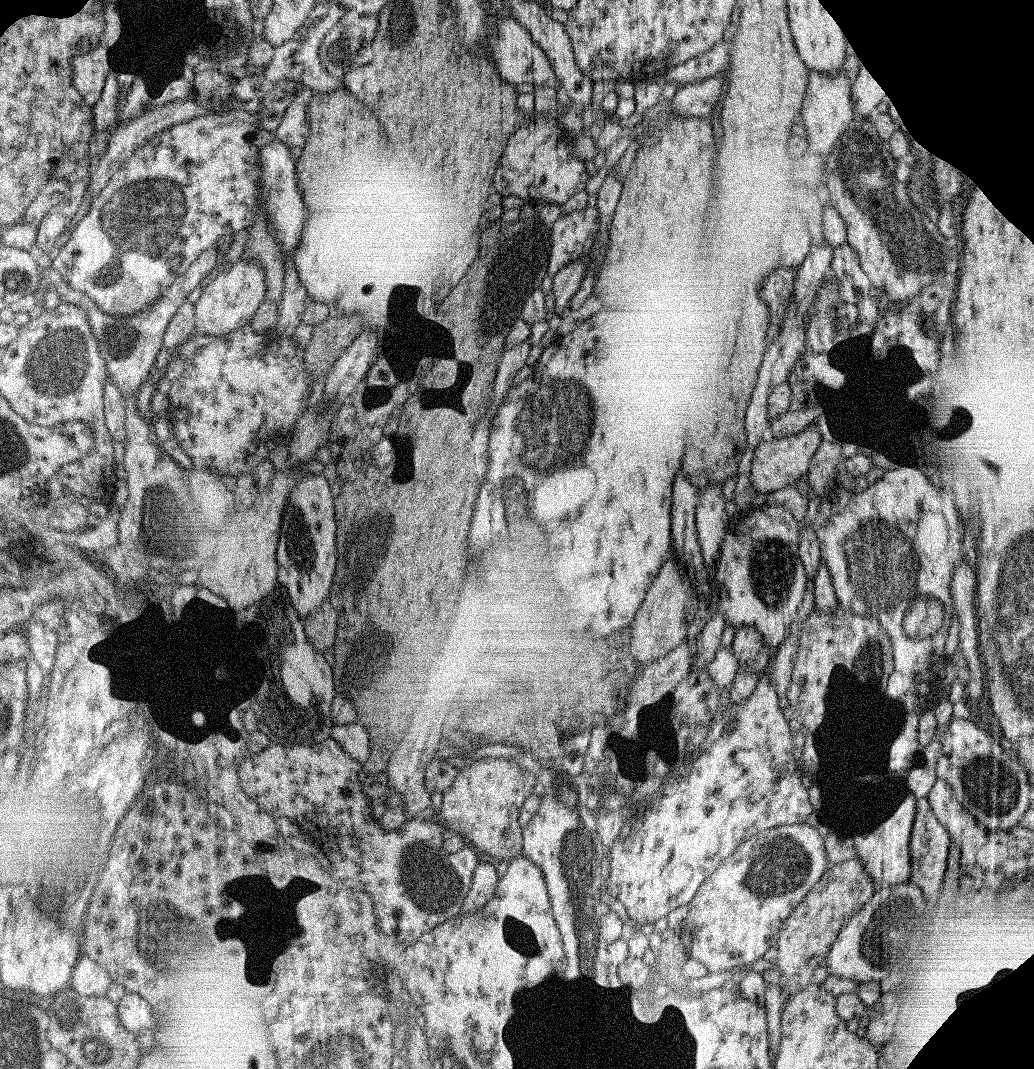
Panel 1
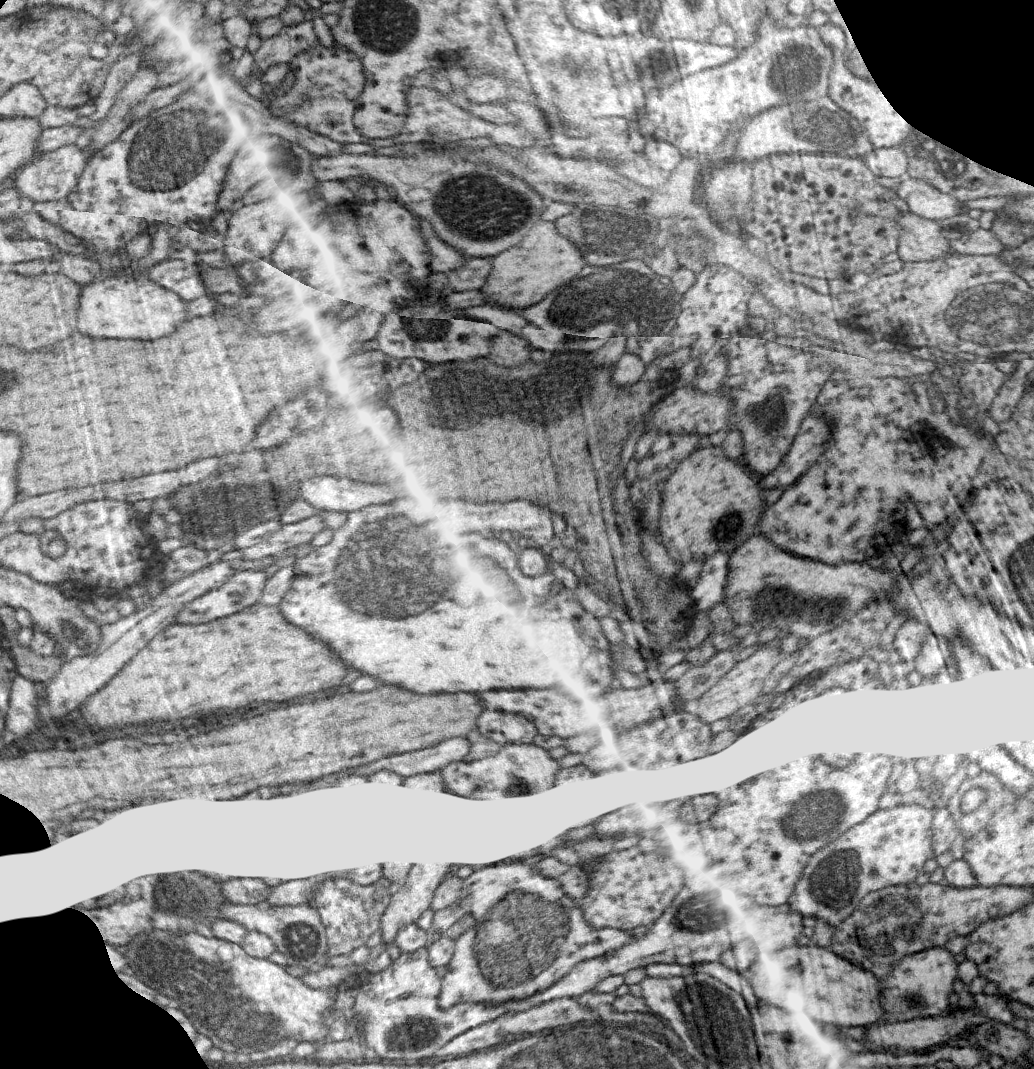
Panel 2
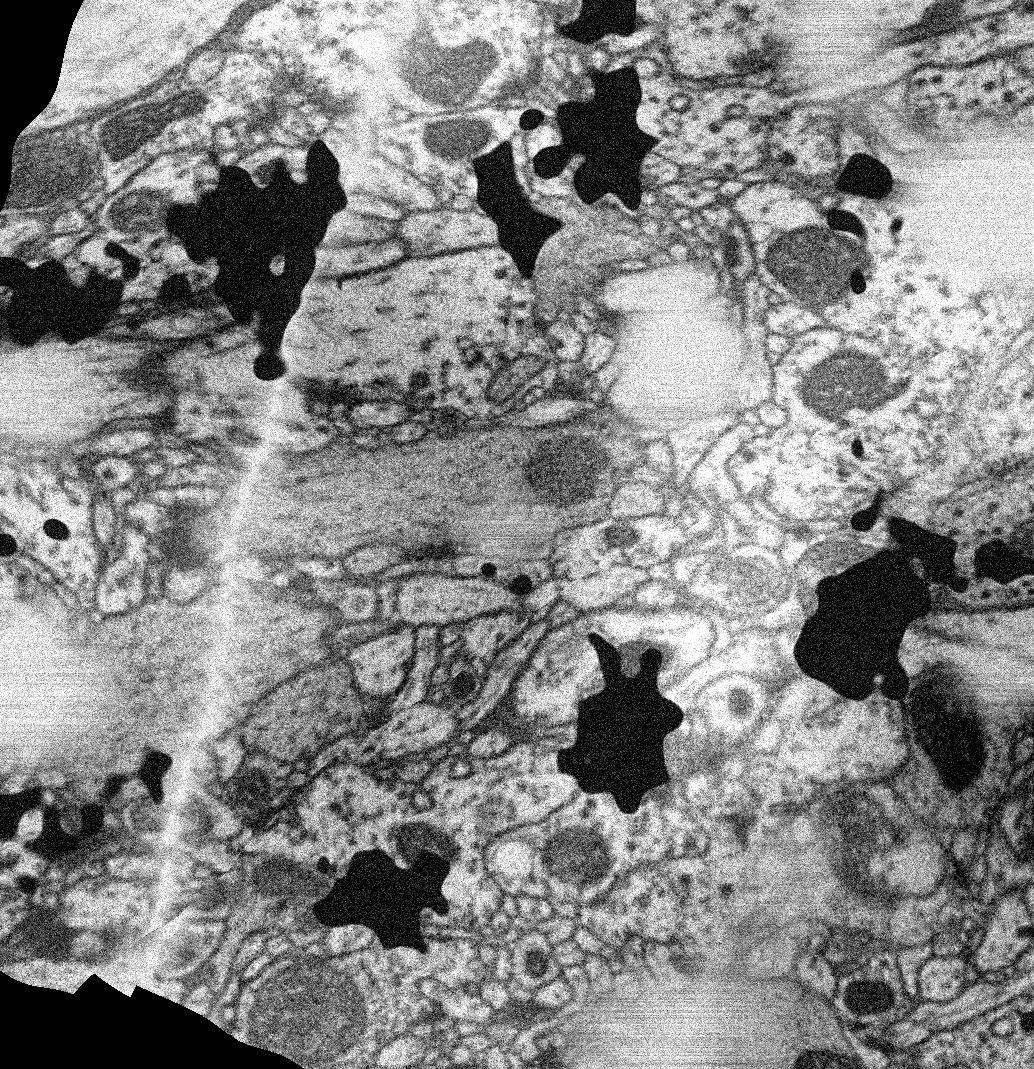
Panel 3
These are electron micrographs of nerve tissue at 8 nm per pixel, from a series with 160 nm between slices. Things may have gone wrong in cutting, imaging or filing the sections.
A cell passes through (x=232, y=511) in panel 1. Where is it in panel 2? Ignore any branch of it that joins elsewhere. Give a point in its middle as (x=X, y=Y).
(x=445, y=256)

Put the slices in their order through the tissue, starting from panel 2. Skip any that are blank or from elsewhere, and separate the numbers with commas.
2, 1, 3

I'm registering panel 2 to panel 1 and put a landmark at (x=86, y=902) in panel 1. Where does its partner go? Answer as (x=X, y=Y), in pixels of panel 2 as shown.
(x=826, y=149)

